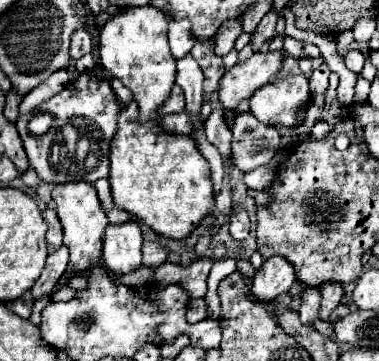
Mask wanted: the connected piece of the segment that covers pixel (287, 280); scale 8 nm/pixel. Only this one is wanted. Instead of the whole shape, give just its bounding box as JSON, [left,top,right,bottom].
[253,257,295,301]

